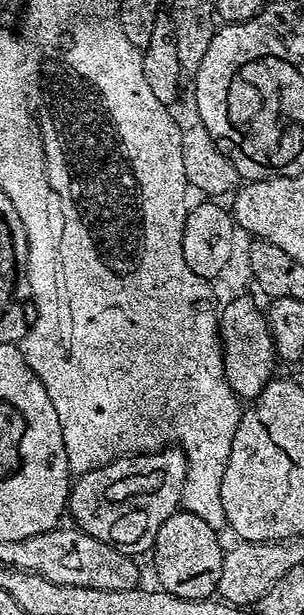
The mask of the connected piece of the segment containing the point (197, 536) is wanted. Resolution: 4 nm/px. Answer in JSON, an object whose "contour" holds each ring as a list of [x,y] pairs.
{"contour":[[[177,509],[173,515],[166,517],[162,529],[158,529],[156,546],[150,555],[153,565],[156,566],[156,579],[160,582],[157,583],[159,590],[183,599],[212,599],[220,586],[225,553],[225,548],[220,547],[220,539],[216,535],[219,535],[217,528],[206,525],[202,517],[189,511]]]}

